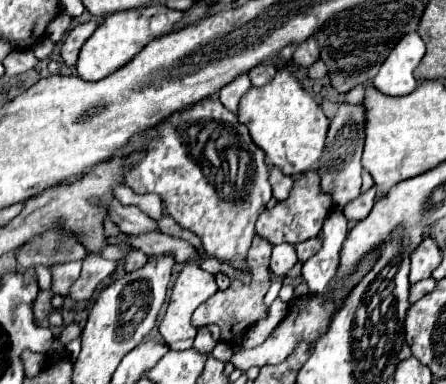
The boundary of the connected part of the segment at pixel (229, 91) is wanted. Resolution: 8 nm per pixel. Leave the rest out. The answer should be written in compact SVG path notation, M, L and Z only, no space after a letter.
M243 73L243 75L237 77L237 81L231 81L231 85L225 85L225 87L219 91L219 99L221 99L221 103L223 103L229 111L237 113L239 99L243 97L243 93L245 93L249 87L251 87L249 75Z

